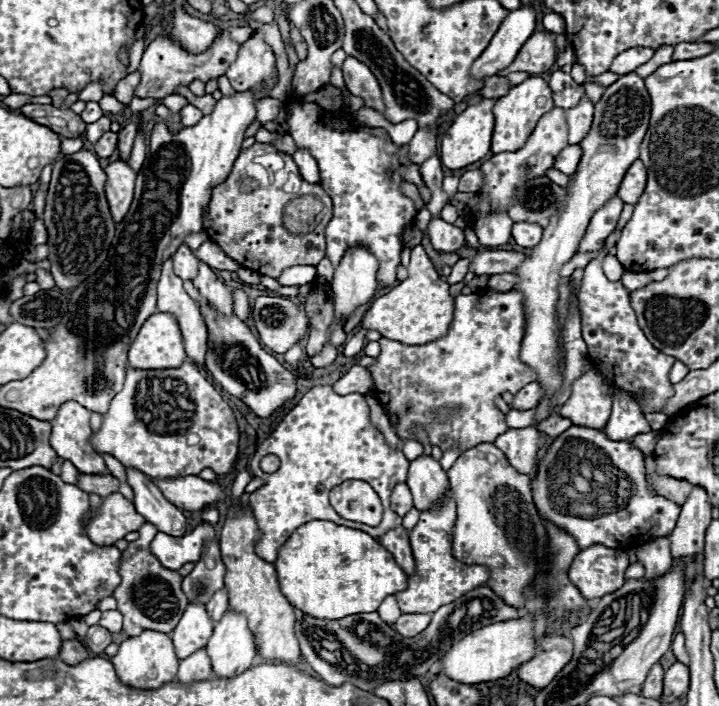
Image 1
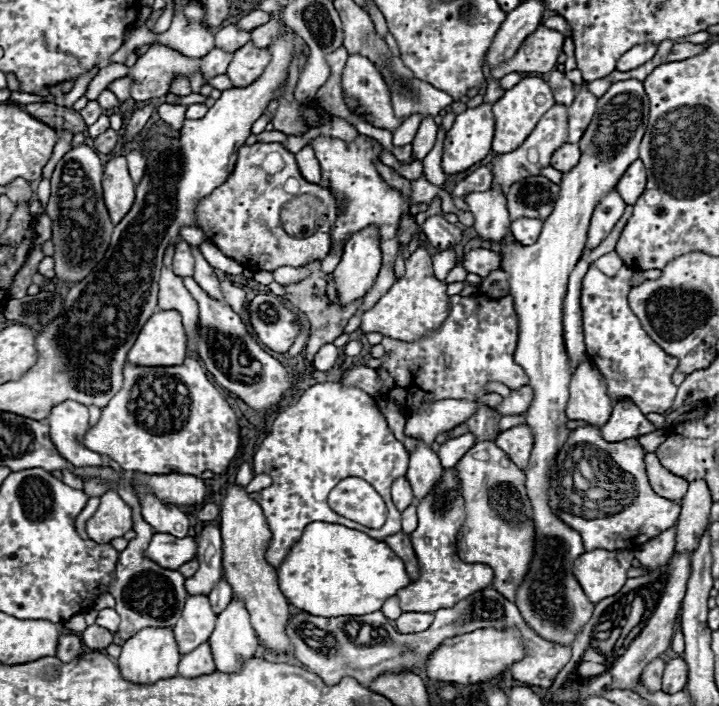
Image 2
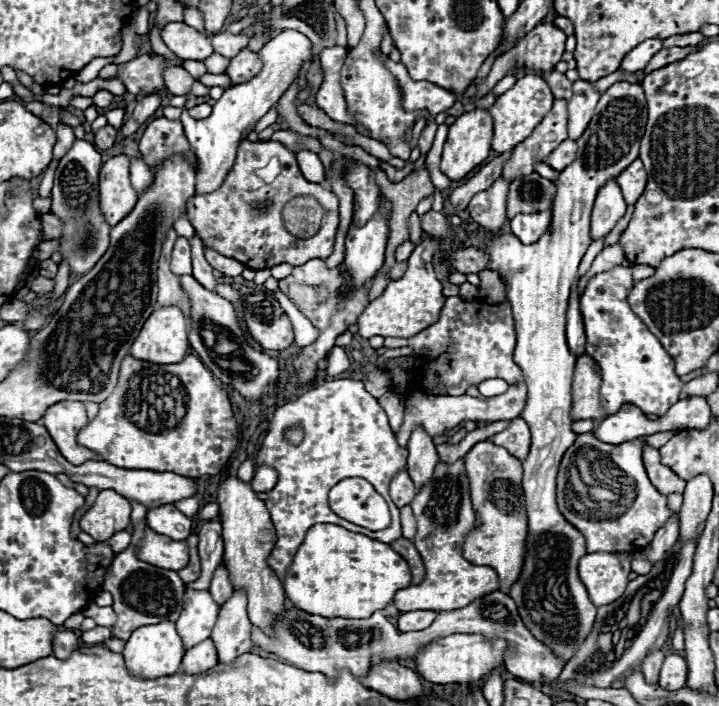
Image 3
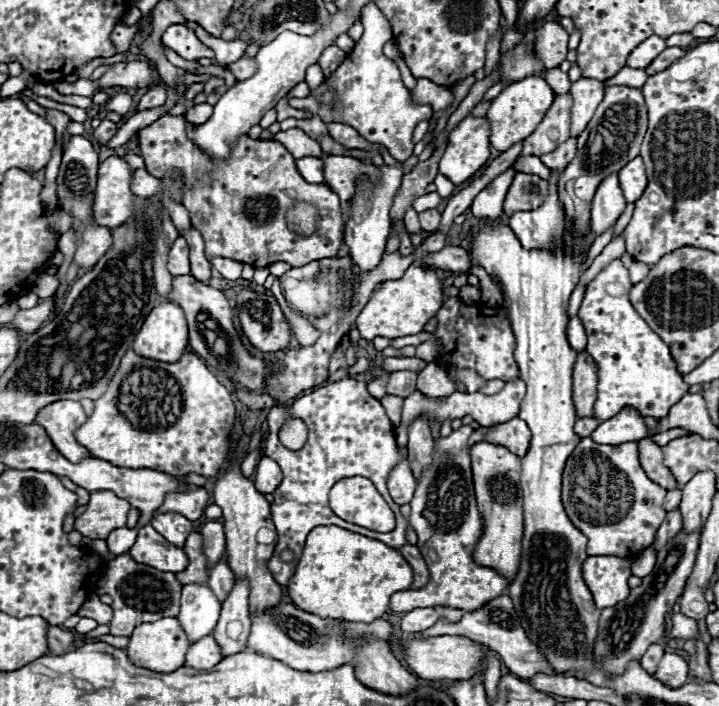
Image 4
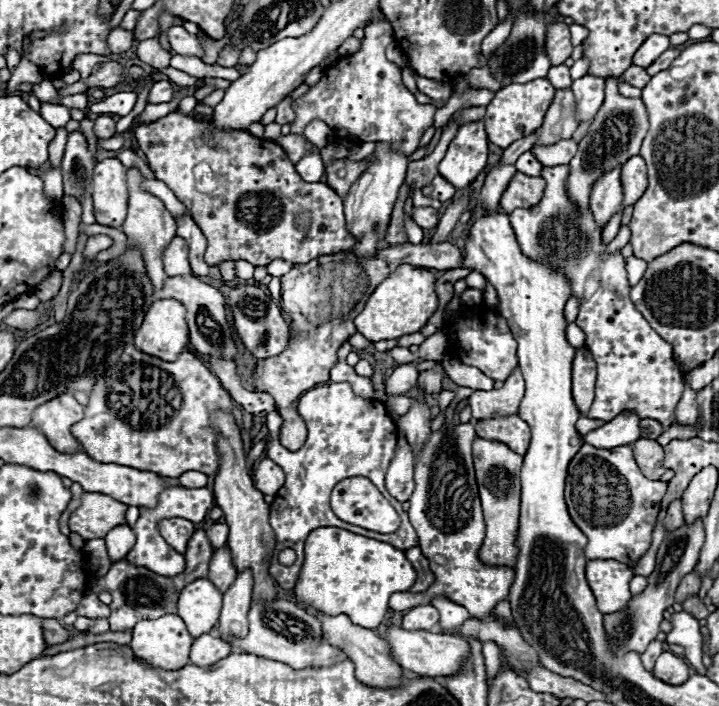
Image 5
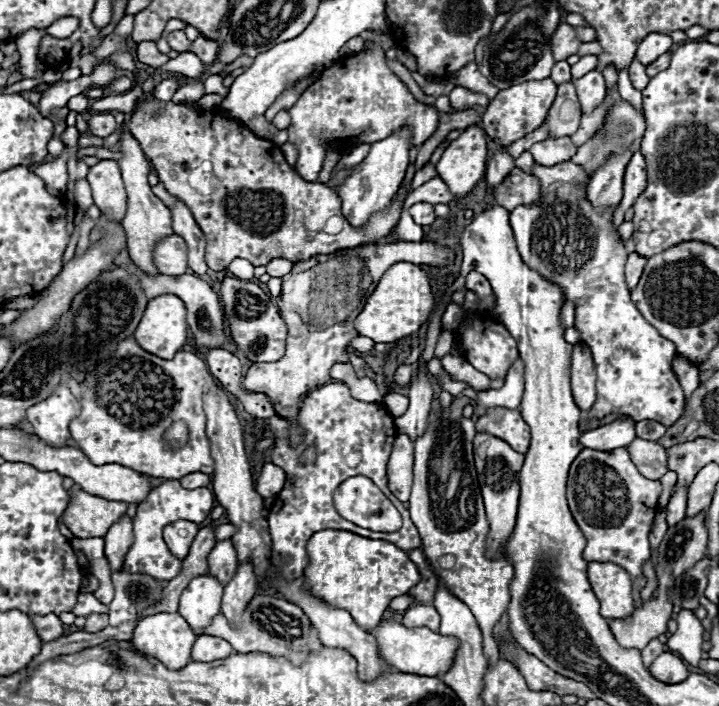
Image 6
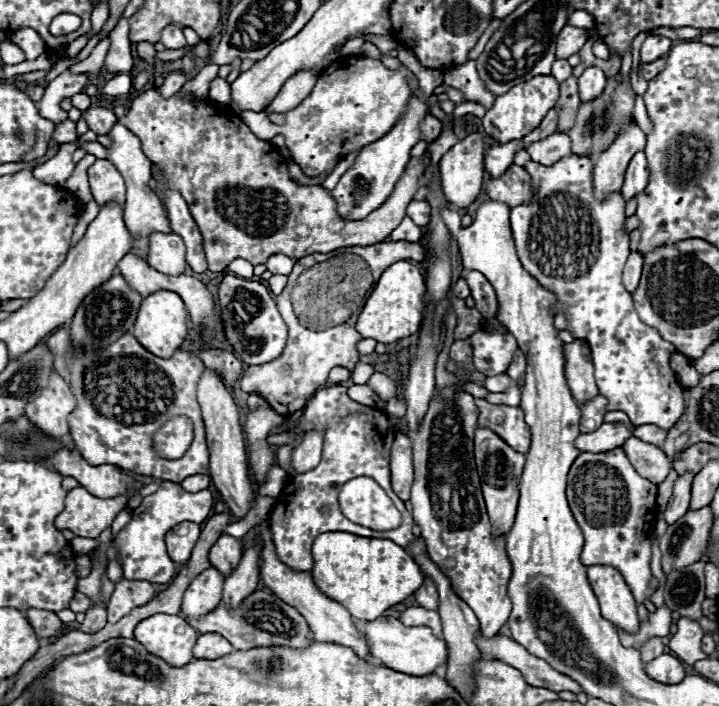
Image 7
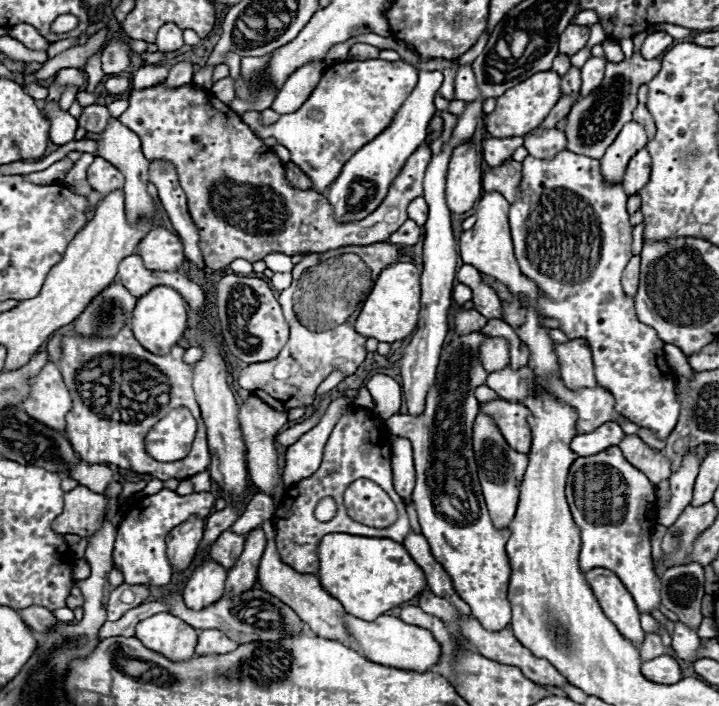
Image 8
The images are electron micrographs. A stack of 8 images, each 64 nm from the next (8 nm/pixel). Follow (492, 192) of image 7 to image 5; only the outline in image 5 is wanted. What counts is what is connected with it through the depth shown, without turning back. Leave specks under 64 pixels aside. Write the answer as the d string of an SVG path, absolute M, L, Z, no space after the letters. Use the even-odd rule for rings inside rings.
M516 172L500 198L500 208L510 214L516 208L534 206L536 202L540 202L542 194L544 194L544 180L542 178Z

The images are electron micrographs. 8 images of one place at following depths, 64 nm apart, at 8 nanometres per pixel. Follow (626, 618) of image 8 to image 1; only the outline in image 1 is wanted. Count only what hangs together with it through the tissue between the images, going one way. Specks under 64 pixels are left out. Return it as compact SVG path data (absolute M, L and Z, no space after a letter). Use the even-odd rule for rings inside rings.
M606 546L584 548L570 566L570 580L584 598L602 598L624 584L624 572L630 566L628 554Z

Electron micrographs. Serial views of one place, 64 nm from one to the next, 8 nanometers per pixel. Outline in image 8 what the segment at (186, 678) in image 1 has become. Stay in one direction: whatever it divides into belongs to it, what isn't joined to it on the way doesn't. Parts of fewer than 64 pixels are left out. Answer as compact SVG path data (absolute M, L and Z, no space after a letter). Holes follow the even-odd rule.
M202 630L198 636L198 646L196 646L196 654L204 656L204 654L228 654L232 650L238 648L238 642L230 640L224 632L220 630Z

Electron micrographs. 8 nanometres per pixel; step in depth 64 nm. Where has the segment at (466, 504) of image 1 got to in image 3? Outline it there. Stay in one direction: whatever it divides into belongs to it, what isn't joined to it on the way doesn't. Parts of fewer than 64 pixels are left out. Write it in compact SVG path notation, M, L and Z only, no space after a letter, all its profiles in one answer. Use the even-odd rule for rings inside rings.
M488 440L474 444L464 456L466 476L470 480L470 496L476 512L476 530L472 530L464 544L464 558L472 564L492 566L500 578L500 590L508 594L510 586L520 576L524 564L524 546L528 534L524 492L520 486L522 466L506 448L496 446Z

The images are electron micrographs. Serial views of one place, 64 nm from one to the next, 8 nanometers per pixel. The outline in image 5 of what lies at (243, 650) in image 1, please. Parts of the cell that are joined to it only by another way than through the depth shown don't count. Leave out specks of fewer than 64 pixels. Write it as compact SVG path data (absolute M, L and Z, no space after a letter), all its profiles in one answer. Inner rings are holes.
M242 570L238 572L232 586L224 592L224 604L220 612L220 638L228 642L230 636L244 636L248 634L248 606L252 600L252 572Z

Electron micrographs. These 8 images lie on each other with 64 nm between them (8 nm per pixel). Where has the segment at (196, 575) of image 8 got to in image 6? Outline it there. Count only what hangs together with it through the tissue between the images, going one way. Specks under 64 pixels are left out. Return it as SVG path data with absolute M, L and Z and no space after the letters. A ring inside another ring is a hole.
M204 574L194 578L182 592L178 614L184 616L192 630L200 636L204 626L208 626L208 622L220 612L220 600L222 584L214 576Z

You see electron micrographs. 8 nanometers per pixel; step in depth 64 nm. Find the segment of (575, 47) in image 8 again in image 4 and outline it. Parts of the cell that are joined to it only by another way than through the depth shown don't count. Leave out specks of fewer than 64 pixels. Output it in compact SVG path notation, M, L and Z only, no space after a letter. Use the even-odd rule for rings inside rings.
M546 22L538 30L534 48L536 56L544 62L546 68L560 66L568 54L568 32L560 26L560 22Z

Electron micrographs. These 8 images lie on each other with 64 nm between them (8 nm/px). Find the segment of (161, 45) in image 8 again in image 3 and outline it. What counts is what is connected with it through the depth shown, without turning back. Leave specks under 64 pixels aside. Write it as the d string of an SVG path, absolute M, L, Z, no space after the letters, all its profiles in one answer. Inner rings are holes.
M184 22L168 24L162 30L162 40L182 60L206 60L214 52L208 38Z

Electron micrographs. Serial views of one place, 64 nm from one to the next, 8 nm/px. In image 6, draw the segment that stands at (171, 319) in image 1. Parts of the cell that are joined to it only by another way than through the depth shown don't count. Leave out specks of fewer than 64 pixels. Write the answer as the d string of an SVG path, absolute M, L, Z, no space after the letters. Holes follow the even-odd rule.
M162 294L148 300L142 320L134 330L134 338L144 350L168 360L182 350L186 336L186 308L178 296Z

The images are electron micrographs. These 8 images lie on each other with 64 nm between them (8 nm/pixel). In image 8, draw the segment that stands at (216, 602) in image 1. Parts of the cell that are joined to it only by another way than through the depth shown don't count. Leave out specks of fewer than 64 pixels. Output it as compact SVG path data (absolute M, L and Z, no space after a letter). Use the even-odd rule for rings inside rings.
M226 530L220 534L220 538L210 546L210 558L220 562L224 568L232 568L232 562L240 556L240 550L244 548L244 534L236 534L232 530Z

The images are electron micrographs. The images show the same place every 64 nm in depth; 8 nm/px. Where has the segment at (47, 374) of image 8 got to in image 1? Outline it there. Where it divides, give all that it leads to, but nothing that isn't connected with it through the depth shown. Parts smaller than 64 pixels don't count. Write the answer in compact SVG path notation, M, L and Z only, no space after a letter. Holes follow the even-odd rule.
M74 400L64 402L58 408L56 418L50 420L50 444L60 458L70 460L82 474L106 474L108 470L104 458L98 452L94 452L88 444L88 436L92 434L88 420L88 408L80 406Z

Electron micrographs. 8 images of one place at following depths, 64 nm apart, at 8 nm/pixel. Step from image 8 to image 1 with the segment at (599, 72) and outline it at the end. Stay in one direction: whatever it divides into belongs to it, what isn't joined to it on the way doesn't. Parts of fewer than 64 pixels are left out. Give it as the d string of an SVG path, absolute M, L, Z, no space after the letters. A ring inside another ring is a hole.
M584 96L574 108L566 110L568 128L570 128L570 136L568 136L570 144L580 144L582 138L588 134L592 124L592 114L594 114L594 104L588 96Z

